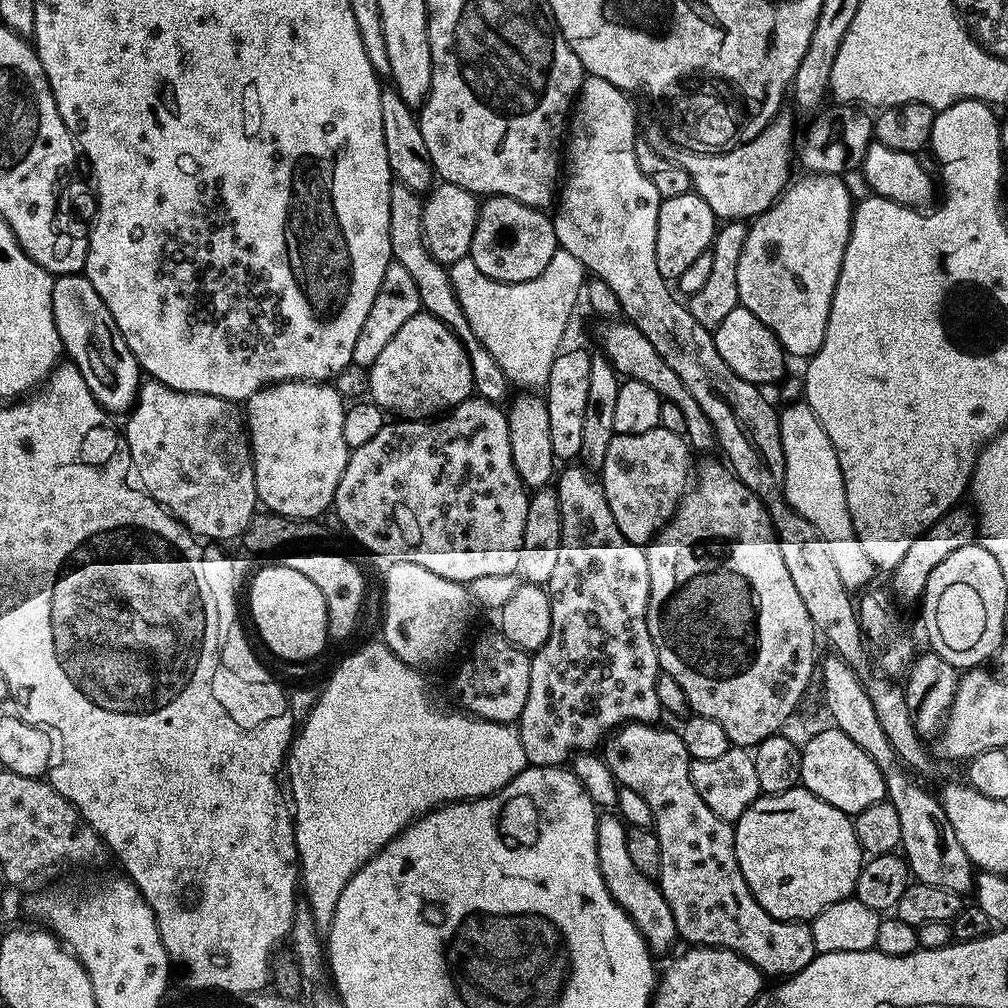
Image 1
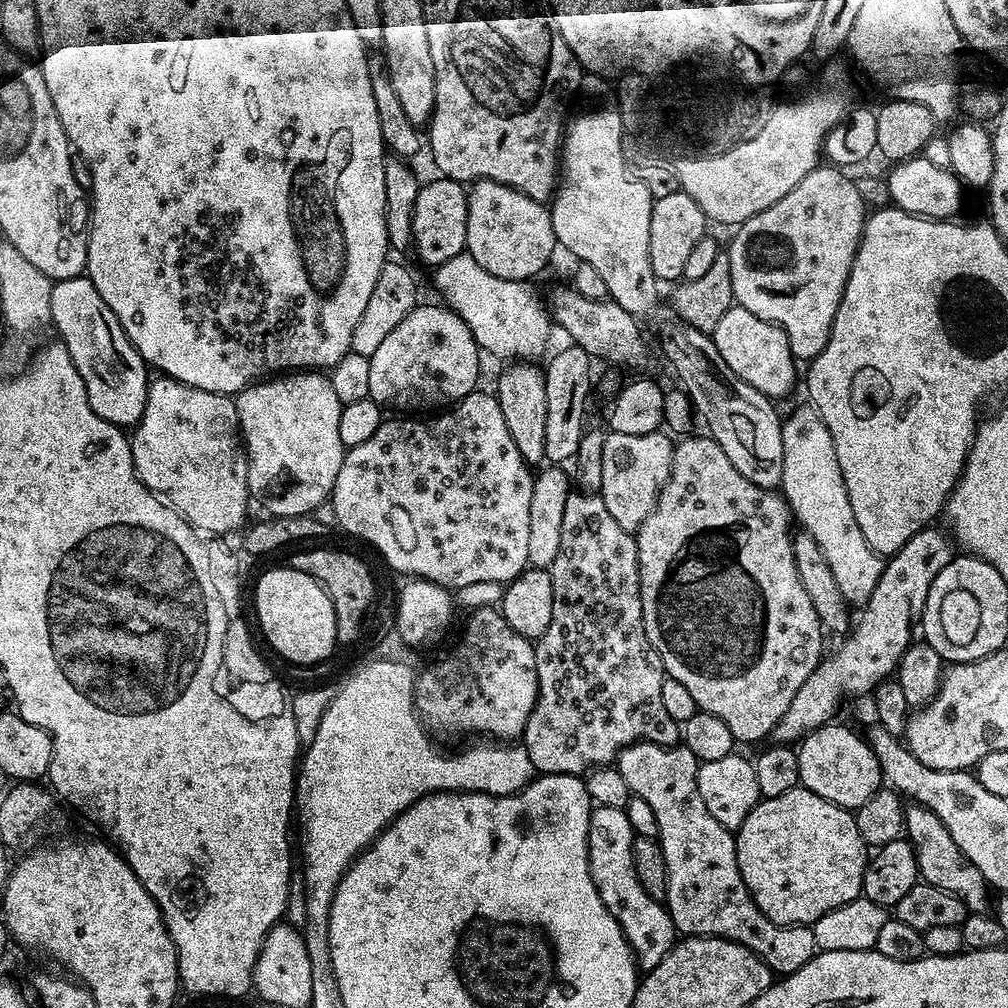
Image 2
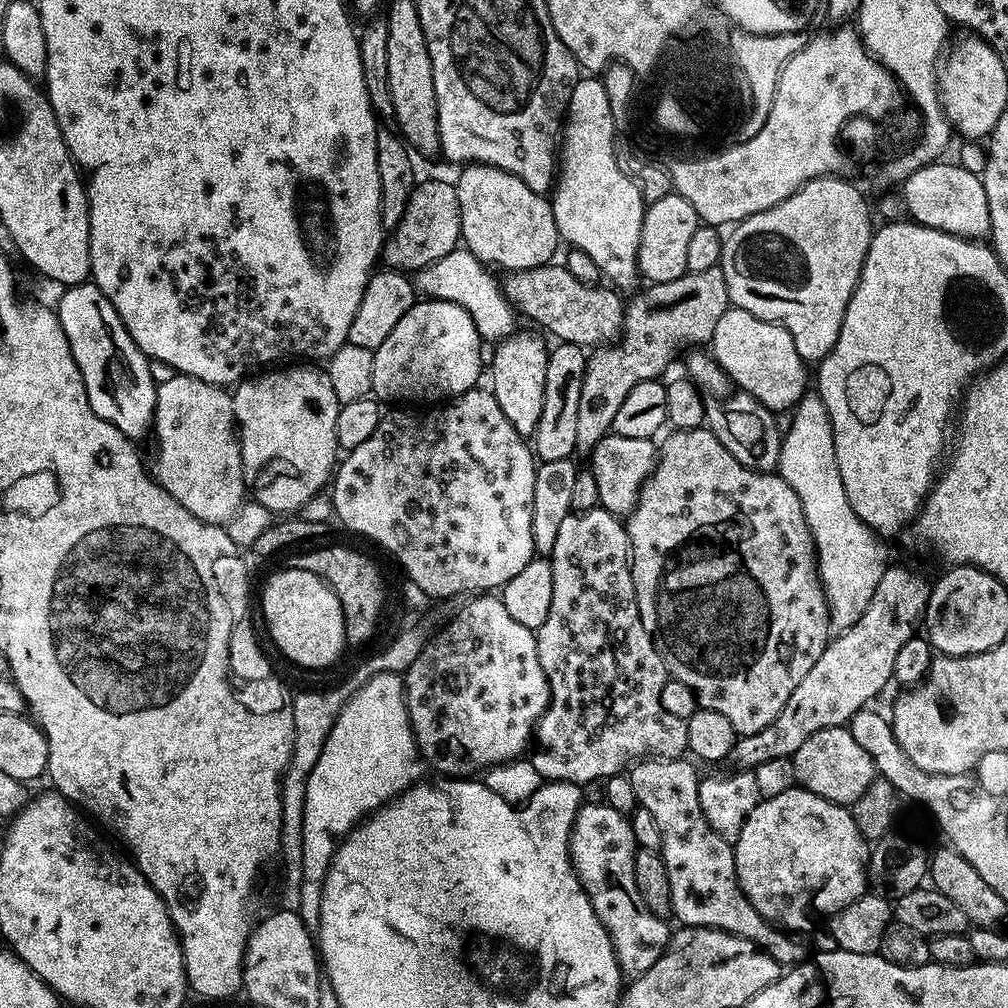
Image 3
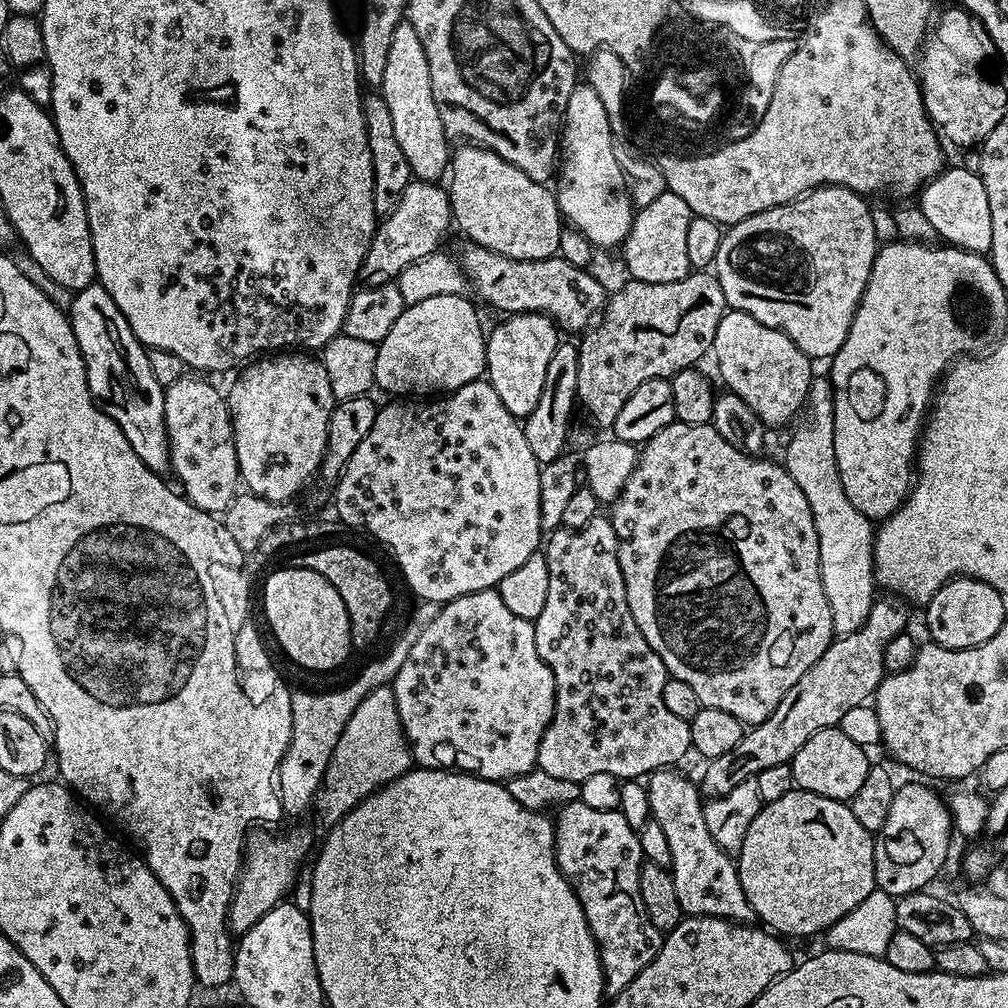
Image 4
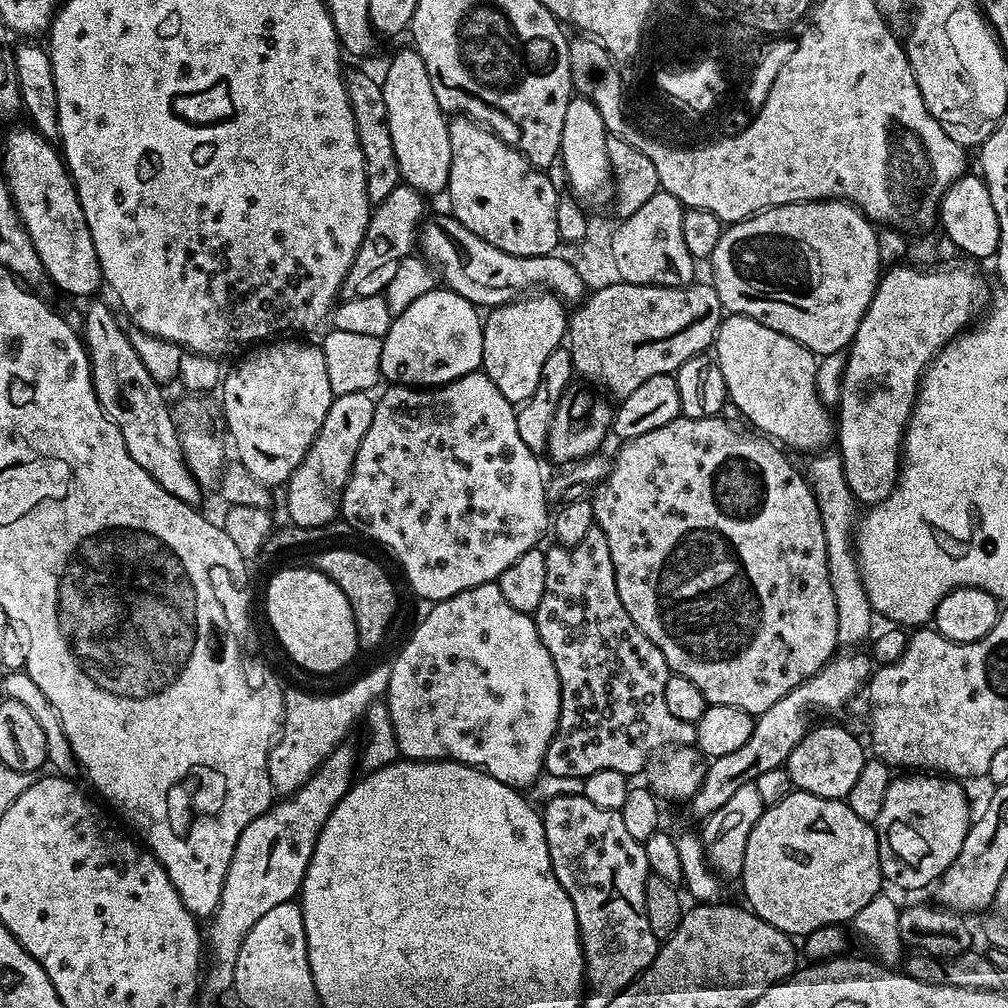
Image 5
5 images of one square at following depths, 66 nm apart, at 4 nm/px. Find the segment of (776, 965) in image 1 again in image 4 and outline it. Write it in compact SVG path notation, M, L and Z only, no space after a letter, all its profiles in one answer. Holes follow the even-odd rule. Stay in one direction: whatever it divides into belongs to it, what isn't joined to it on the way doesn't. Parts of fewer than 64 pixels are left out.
M661 768L647 777L646 787L650 798L651 819L662 826L662 834L666 834L666 842L670 842L670 858L672 859L670 871L674 878L674 891L678 894L678 902L682 906L685 917L690 916L713 916L723 920L735 920L748 922L753 919L754 913L746 894L742 890L740 870L735 859L732 860L727 851L721 848L718 842L710 834L704 817L705 801L698 787L697 781L687 780L682 773L672 768Z

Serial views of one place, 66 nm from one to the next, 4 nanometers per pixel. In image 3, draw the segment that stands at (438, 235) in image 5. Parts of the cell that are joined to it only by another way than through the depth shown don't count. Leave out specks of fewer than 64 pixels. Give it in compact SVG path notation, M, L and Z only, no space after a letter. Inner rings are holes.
M549 262L521 272L508 272L502 280L504 297L519 313L529 316L557 341L578 344L585 350L607 346L619 337L624 327L625 301L615 287L583 284L560 262Z

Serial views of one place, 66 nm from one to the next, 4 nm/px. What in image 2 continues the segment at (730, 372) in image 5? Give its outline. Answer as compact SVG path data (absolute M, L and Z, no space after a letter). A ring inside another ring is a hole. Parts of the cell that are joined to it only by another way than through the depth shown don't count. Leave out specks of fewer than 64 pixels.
M733 306L722 314L718 326L710 333L714 346L718 346L718 354L730 366L742 382L750 382L754 390L769 398L784 396L796 384L796 367L798 361L792 355L790 342L784 331L776 324L758 318L758 314L750 314L750 310Z

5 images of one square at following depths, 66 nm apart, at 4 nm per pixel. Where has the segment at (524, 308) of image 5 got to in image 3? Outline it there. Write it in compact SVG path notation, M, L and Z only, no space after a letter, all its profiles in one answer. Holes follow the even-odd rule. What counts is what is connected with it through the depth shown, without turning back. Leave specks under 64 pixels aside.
M523 330L517 331L499 341L495 345L496 353L490 356L490 391L498 406L502 406L502 414L510 418L510 426L514 426L514 430L518 430L518 434L525 438L535 437L538 420L542 418L542 406L546 402L546 362L550 348L544 345L545 337L540 336Z

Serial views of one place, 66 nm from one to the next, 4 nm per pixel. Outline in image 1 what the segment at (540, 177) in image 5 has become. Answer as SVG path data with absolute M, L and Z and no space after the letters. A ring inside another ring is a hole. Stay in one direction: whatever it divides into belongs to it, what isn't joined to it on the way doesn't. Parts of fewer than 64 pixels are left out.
M489 196L480 205L478 214L478 226L474 226L474 242L470 258L474 266L486 278L494 278L503 284L513 284L514 282L530 282L550 266L550 258L554 258L557 250L556 231L552 225L552 216L547 211L539 208L531 208L514 198L505 196Z

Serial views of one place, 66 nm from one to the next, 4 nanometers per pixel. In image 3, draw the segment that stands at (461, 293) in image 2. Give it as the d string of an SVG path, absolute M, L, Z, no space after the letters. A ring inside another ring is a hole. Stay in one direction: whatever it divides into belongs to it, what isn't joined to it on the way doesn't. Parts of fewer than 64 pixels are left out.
M457 246L446 258L438 258L430 266L421 268L414 276L414 287L417 293L433 300L454 302L474 318L481 341L499 342L517 331L518 312L511 302L504 297L504 290L499 279L491 276L489 269L469 248Z

